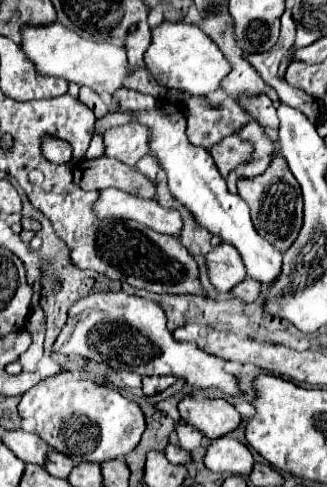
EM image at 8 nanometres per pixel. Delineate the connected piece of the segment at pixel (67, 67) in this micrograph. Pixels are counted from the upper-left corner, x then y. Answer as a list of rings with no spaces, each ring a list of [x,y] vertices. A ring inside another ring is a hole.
[[[51,23],[51,27],[23,27],[23,51],[35,63],[39,73],[63,77],[77,85],[87,85],[99,95],[113,95],[117,89],[125,87],[139,93],[149,93],[155,99],[165,99],[167,89],[159,87],[145,67],[135,67],[129,71],[125,45],[113,44],[111,39],[95,42],[93,37],[83,37],[61,23]]]

